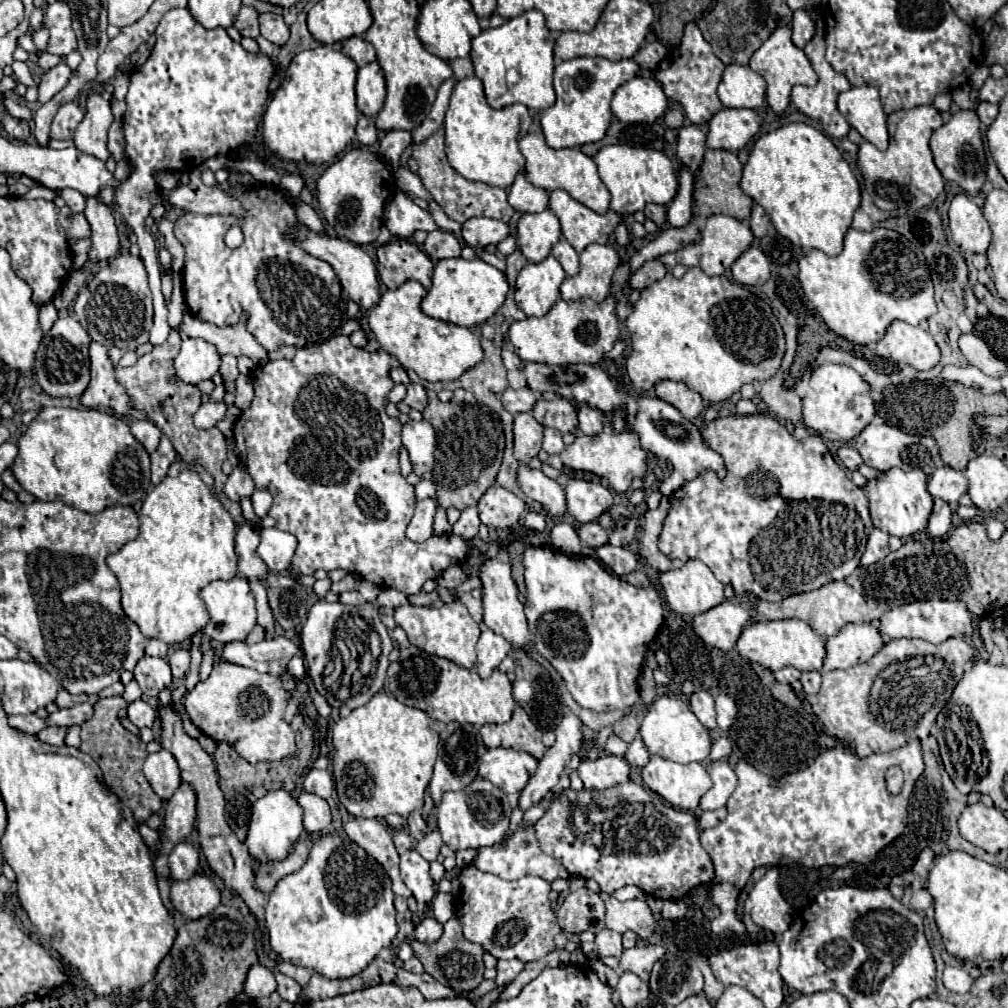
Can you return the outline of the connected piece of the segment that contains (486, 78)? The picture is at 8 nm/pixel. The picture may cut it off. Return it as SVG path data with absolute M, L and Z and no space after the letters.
M530 9L514 19L508 19L504 25L496 29L492 27L484 29L478 37L474 37L470 57L474 61L476 77L484 85L488 105L494 109L502 109L506 105L522 103L530 111L548 109L548 105L556 101L552 87L552 73L554 73L552 51L554 51L554 37L544 23L544 15L536 9Z

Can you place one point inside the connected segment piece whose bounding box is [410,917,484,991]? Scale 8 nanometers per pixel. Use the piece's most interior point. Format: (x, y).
(454, 961)

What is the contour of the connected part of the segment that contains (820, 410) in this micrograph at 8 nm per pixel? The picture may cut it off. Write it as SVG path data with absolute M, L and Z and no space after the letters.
M824 363L812 371L810 393L802 399L804 425L824 439L850 441L854 439L876 415L874 399L866 395L868 383L850 367Z

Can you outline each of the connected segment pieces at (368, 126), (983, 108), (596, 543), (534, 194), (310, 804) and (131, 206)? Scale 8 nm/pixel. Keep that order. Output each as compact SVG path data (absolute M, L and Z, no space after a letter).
M360 115L356 125L356 139L364 145L374 145L378 141L378 129L374 125L374 117Z
M980 101L978 107L976 107L976 113L978 113L980 121L988 127L996 119L996 115L998 115L998 105L996 103L984 103L984 101Z
M584 523L584 525L580 525L578 537L580 537L582 543L586 543L586 545L592 547L592 549L602 547L602 545L608 543L608 535L606 535L604 529L600 529L600 525L596 525L596 523Z
M518 173L508 189L508 203L520 213L540 213L548 207L548 191L534 187Z
M300 793L298 803L304 811L304 829L308 833L320 833L330 827L330 807L322 797L314 793Z
M174 9L162 17L156 29L156 45L152 49L152 55L130 77L122 129L124 129L124 139L126 139L124 153L132 165L132 175L120 187L116 187L114 203L120 215L126 217L128 225L132 225L138 237L140 257L148 271L150 289L154 295L154 327L150 331L152 345L162 345L170 333L170 325L166 323L168 309L160 291L160 263L158 263L158 253L156 253L156 241L152 235L144 231L144 221L150 215L150 209L162 203L162 193L156 187L154 177L168 169L184 171L184 169L196 167L198 163L206 161L206 157L210 159L216 155L230 155L240 145L252 143L258 131L258 121L262 119L262 113L268 103L268 83L272 75L274 75L274 65L266 55L248 53L244 51L240 43L228 37L226 29L218 27L218 29L208 31L190 15L190 11Z

